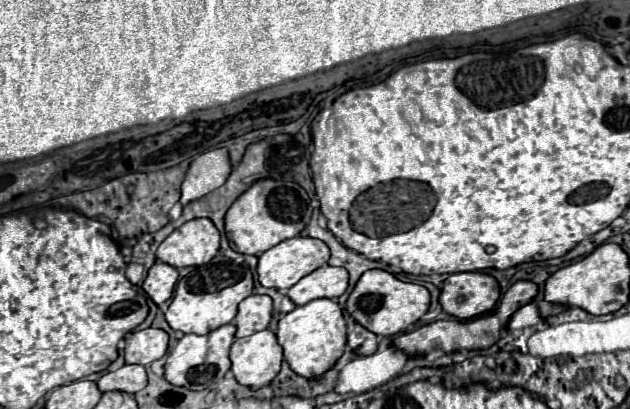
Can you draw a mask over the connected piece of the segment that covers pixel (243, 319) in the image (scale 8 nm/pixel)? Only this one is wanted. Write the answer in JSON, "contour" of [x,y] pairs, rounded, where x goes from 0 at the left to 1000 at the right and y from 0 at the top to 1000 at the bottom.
{"contour":[[[397,721],[378,746],[375,824],[397,824],[425,800],[432,780],[432,731],[425,721]]]}

